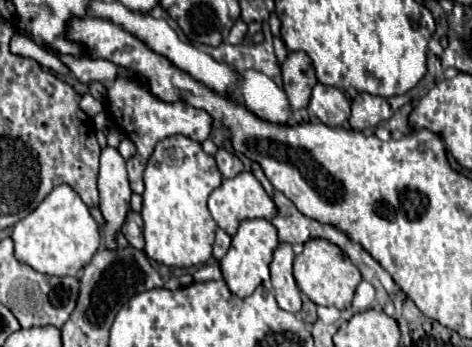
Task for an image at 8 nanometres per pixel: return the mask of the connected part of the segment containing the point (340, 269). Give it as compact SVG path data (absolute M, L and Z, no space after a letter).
M310 239L304 243L304 251L294 259L294 279L304 295L316 305L332 305L338 309L346 309L352 303L358 283L362 275L358 267L348 259L348 255L328 239Z

